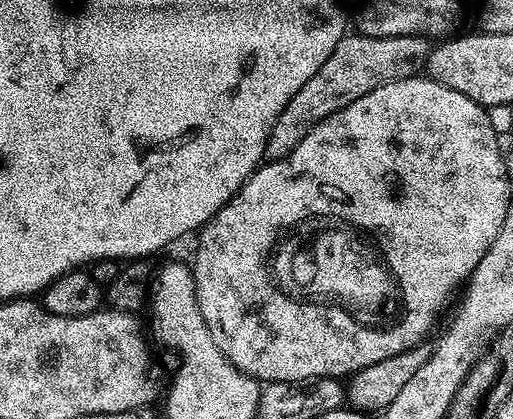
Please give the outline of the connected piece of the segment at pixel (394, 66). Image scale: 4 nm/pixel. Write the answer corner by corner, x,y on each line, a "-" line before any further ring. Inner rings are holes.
358,31
348,32
341,43
333,47
333,55
325,59
321,71
285,103
285,111
277,115
277,123
273,123
273,131
269,131
264,158
267,161
285,159
321,119
341,111
341,107
349,107
353,99
361,99
361,95
369,95
369,91
385,83
416,76
426,66
428,52
429,41
425,37
367,37

